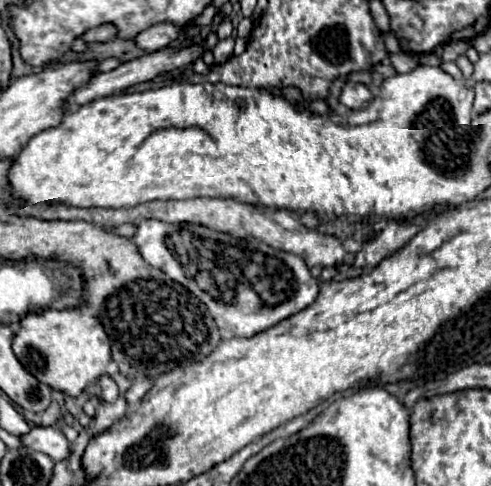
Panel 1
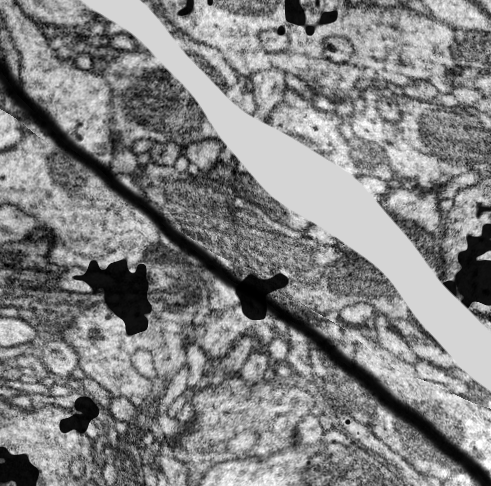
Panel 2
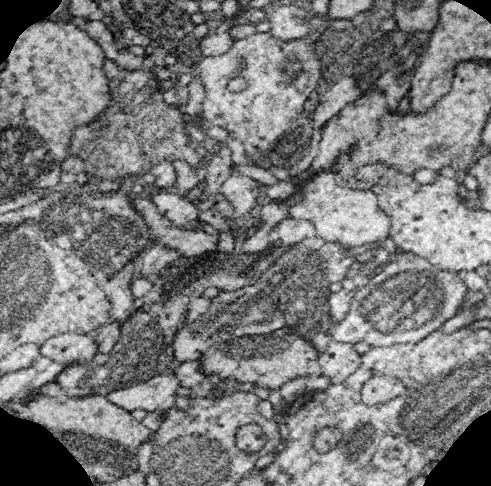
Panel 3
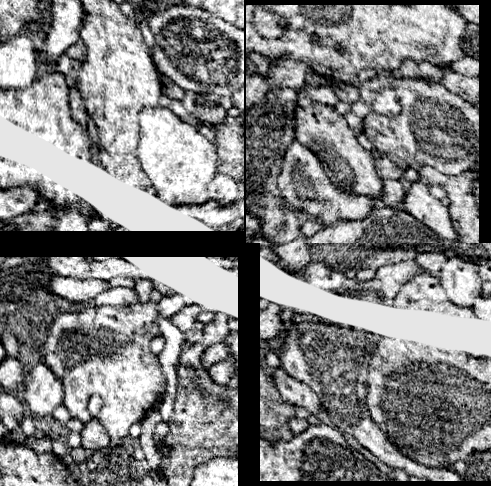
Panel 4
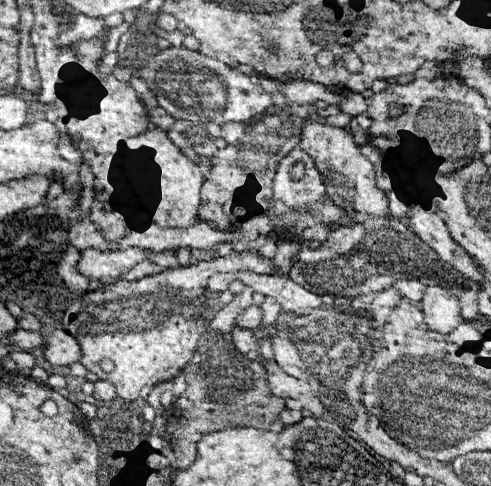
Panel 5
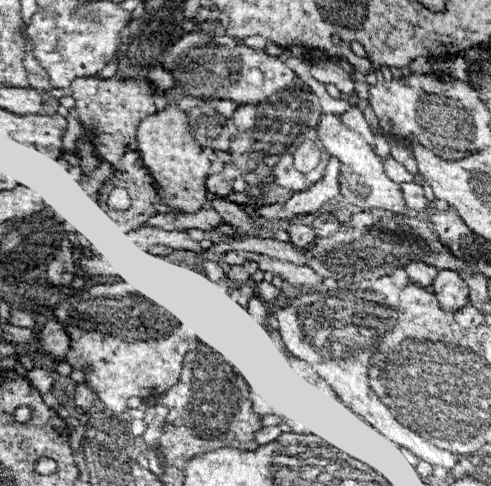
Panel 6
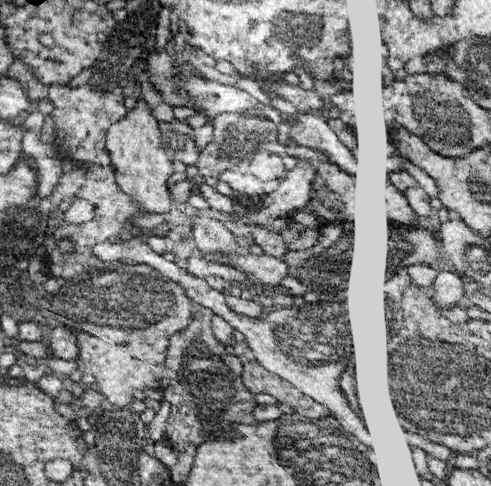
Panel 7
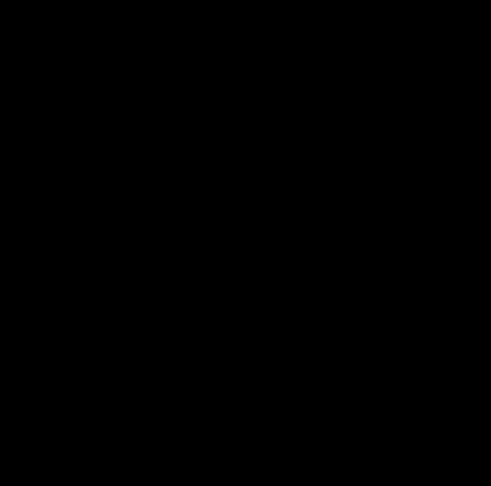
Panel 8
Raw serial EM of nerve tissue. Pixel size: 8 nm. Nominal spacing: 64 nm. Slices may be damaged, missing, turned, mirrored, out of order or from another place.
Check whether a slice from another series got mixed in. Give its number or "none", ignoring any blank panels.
1

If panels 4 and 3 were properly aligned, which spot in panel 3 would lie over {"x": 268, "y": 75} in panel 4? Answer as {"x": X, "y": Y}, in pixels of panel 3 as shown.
{"x": 344, "y": 353}

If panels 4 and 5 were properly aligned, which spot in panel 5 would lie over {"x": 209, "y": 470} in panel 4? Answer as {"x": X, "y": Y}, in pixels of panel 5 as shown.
{"x": 221, "y": 442}

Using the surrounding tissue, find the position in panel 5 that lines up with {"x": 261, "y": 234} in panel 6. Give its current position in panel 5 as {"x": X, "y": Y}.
{"x": 252, "y": 249}

